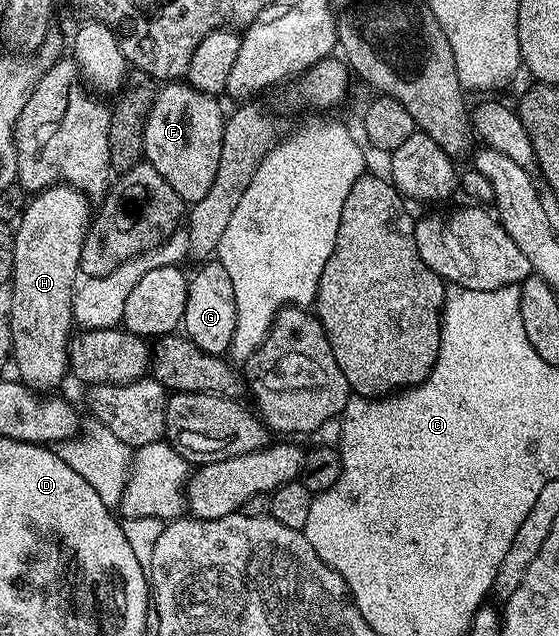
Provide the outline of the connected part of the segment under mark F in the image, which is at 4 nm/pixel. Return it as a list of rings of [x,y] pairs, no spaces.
[[[168,82],[157,91],[154,106],[146,118],[144,160],[174,186],[174,194],[188,206],[206,198],[214,183],[214,174],[218,174],[226,119],[220,102],[217,97],[194,90],[186,82]]]

